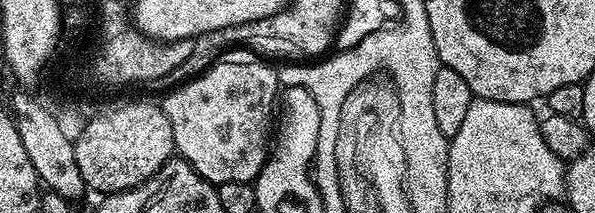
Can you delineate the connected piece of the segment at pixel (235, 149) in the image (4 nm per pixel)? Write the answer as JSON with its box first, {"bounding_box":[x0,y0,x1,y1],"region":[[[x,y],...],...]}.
{"bounding_box":[161,56,281,186],"region":[[[247,56],[244,60],[221,58],[207,71],[199,73],[186,84],[178,85],[174,90],[176,92],[169,93],[161,100],[161,107],[169,118],[169,126],[173,126],[175,152],[188,160],[193,170],[197,170],[197,174],[201,174],[201,178],[210,184],[218,186],[225,182],[254,182],[265,166],[273,144],[273,121],[281,96],[278,71],[255,56]]]}

